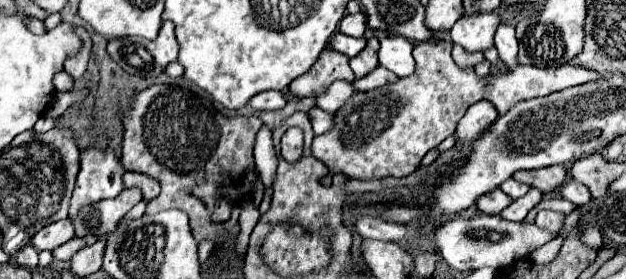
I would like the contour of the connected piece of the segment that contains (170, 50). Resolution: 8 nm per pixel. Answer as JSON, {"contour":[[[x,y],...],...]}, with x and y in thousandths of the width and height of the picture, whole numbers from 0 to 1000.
{"contour":[[[262,75],[249,147],[224,133],[195,133],[173,147],[176,204],[208,269],[252,276],[262,240],[284,204],[284,147],[278,82]]]}

